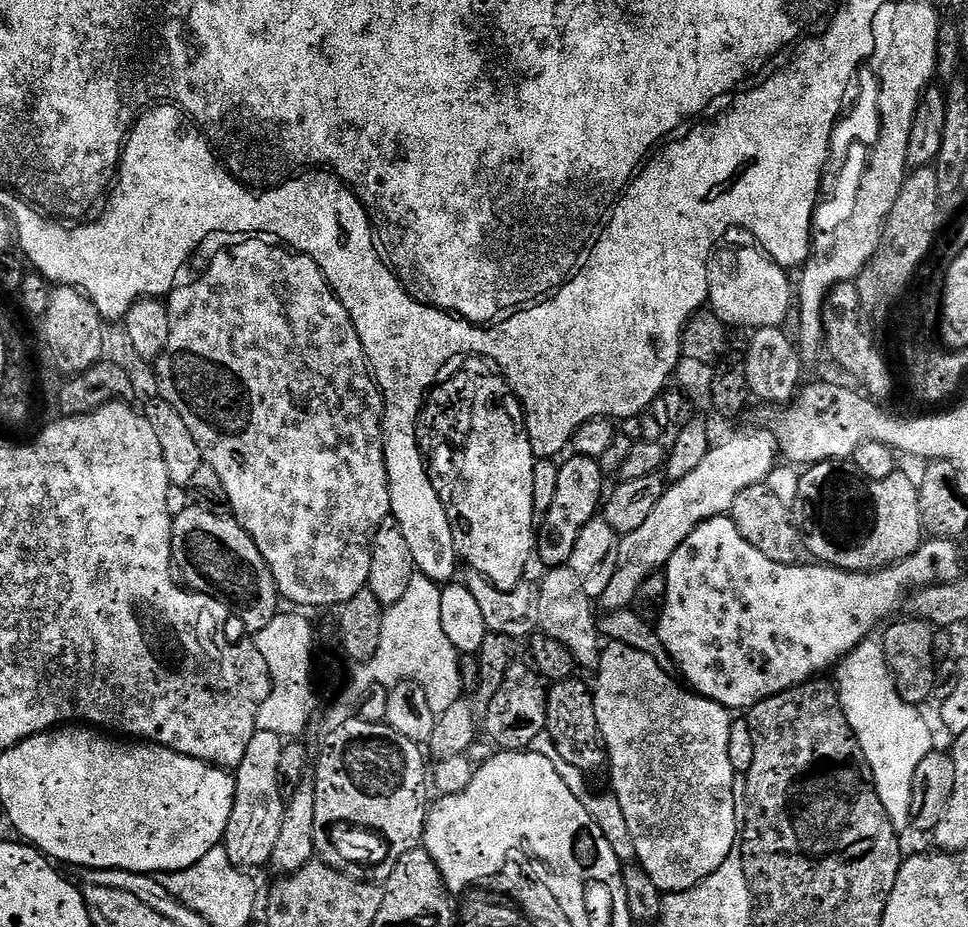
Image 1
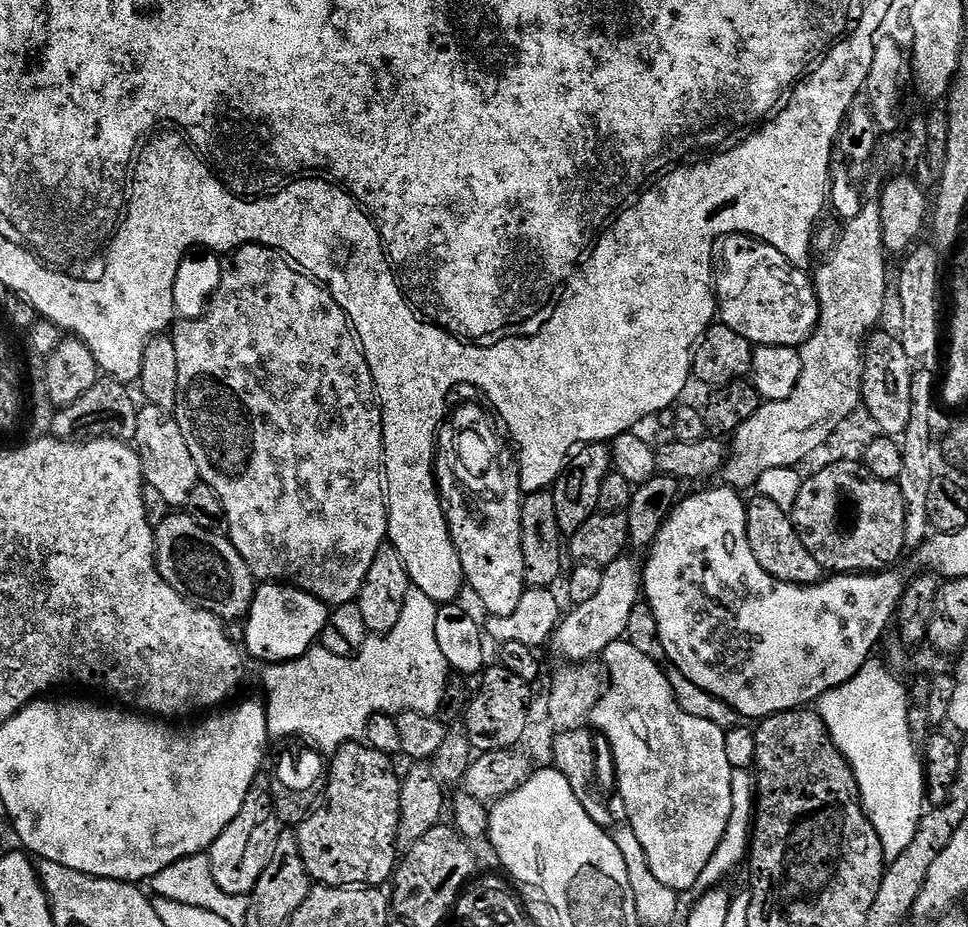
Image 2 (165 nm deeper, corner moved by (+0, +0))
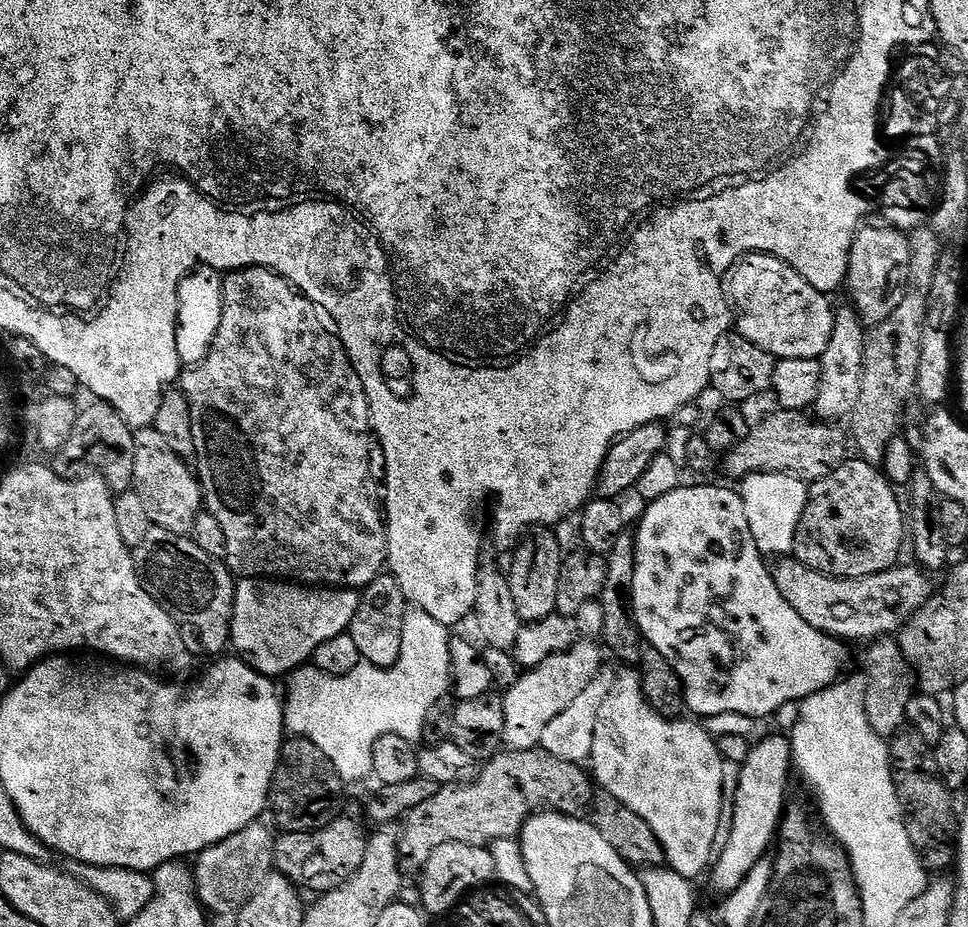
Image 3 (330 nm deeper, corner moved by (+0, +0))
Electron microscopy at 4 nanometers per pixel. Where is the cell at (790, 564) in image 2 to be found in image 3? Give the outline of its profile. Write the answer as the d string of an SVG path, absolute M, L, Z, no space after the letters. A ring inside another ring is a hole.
M780 558L772 568L772 577L782 598L786 598L786 602L790 602L790 606L794 606L794 610L816 630L845 642L873 642L899 633L905 622L932 599L933 577L919 566L911 567L897 566L863 576L861 580L842 580L839 576L822 574L795 558Z

